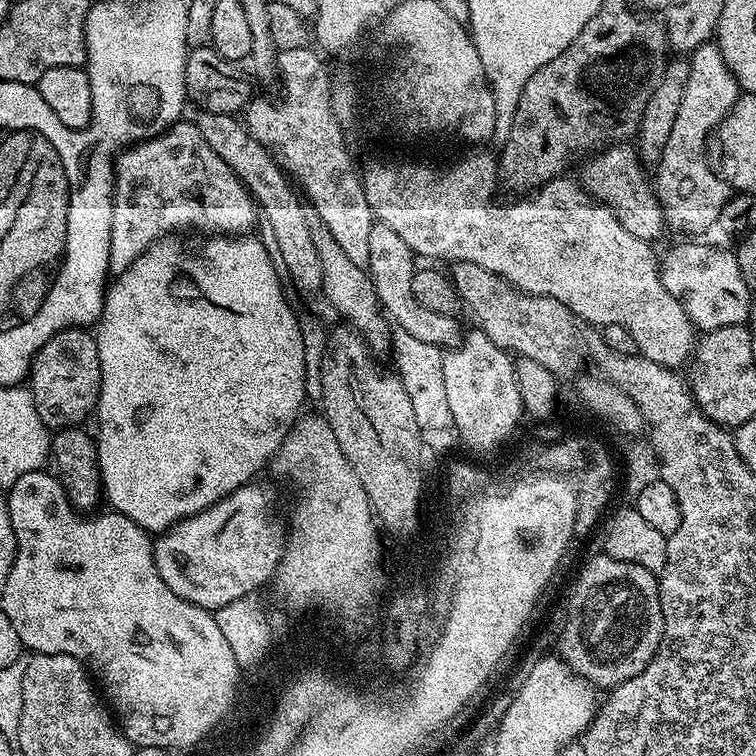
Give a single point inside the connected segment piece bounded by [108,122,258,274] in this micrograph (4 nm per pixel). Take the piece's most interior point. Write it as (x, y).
(174, 180)

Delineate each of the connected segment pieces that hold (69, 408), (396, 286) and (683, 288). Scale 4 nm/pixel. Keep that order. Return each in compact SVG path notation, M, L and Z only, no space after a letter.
M64 328L58 334L54 334L47 342L42 346L42 350L38 350L38 354L32 357L32 367L30 369L30 389L34 398L34 406L37 407L38 415L42 418L42 422L50 430L59 430L62 428L74 428L85 423L84 419L93 415L96 400L100 397L100 363L98 362L98 346L96 345L95 335L91 331L84 328Z
M373 223L370 230L370 258L366 271L372 277L372 285L380 299L380 307L395 327L406 330L411 337L439 346L451 345L461 335L460 328L456 325L457 317L434 314L434 310L426 310L426 306L422 306L422 302L414 298L414 290L410 290L414 264L404 260L404 256L406 257L406 249L402 237L395 230L390 230L390 226Z
M676 244L665 256L659 257L658 263L662 286L666 286L666 290L670 290L670 294L680 300L680 305L701 333L713 332L731 324L744 324L747 321L750 310L754 307L754 292L749 288L746 278L742 278L735 251L728 249L727 252L726 249L715 248L712 244Z

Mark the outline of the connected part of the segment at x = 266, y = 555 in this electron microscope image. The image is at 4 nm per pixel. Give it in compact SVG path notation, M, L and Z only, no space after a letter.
M253 482L243 484L197 516L180 520L167 532L159 533L152 553L162 582L178 598L215 610L251 597L255 588L267 580L269 583L284 558L285 547L286 528L272 513L272 496L260 482Z

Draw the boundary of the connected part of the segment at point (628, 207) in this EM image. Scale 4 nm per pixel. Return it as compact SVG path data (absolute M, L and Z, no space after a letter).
M621 142L597 151L580 168L579 183L600 204L612 211L614 218L634 234L634 238L656 242L666 229L664 211L656 197L653 181L646 173L646 165L640 161L640 153L631 143Z

